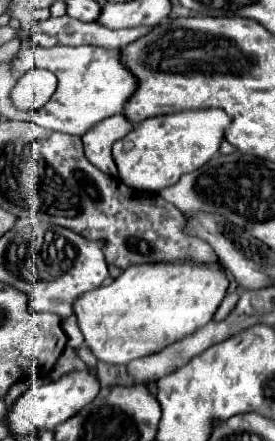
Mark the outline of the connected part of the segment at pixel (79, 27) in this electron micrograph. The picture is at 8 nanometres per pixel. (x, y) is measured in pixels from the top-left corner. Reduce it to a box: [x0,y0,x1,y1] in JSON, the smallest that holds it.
[35,16,151,48]

